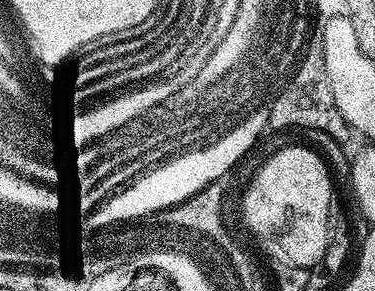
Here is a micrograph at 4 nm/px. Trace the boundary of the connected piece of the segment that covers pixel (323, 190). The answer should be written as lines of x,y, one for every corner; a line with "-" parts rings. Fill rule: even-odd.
297,144
281,148
258,168
246,188
249,189
241,200
241,216
245,219
246,226
253,231
254,238
274,256
273,260
308,269
319,263
329,242
329,211
333,208
333,180
329,177
329,168
321,161
320,154
309,148
300,148

